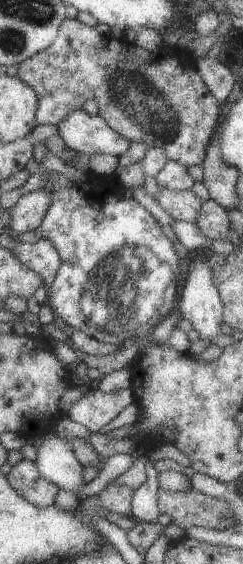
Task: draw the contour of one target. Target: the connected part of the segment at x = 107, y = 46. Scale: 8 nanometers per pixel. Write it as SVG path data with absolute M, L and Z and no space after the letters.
M76 17L62 22L55 41L23 60L18 65L18 78L37 92L37 124L57 126L75 108L86 100L98 101L100 115L112 130L129 141L146 142L149 147L160 147L170 161L180 161L187 167L202 165L207 157L207 146L219 126L221 107L212 96L195 66L196 58L181 45L162 44L154 50L146 50L123 38L100 35L94 27L85 25Z

